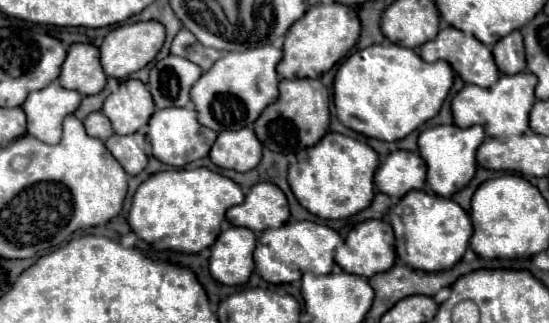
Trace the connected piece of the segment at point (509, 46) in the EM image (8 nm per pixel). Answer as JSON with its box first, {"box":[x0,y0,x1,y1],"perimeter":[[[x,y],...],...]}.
{"box":[492,30,526,74],"perimeter":[[[520,30],[500,38],[492,48],[492,54],[502,74],[522,72],[526,68],[526,60],[524,60],[524,38]]]}

